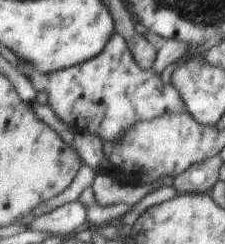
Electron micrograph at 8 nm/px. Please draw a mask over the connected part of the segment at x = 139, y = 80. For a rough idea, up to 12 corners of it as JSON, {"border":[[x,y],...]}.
{"border":[[112,33],[100,55],[40,73],[34,89],[70,130],[118,141],[186,112],[176,87]]}

